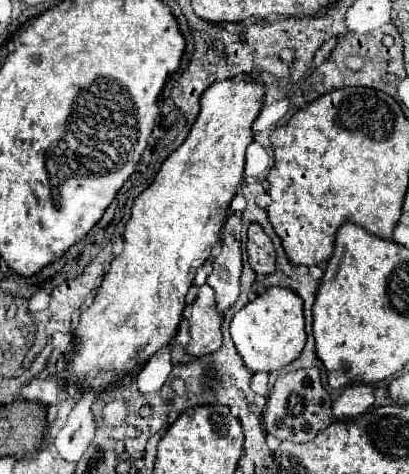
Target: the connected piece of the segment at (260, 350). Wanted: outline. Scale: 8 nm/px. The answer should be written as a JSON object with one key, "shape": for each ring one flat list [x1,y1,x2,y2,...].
{"shape":[[277,286,267,288,265,294,243,306,231,320,231,338,245,362,245,366,255,372,273,372,295,358,299,358,305,346,305,324,301,298,293,290,281,290]]}

